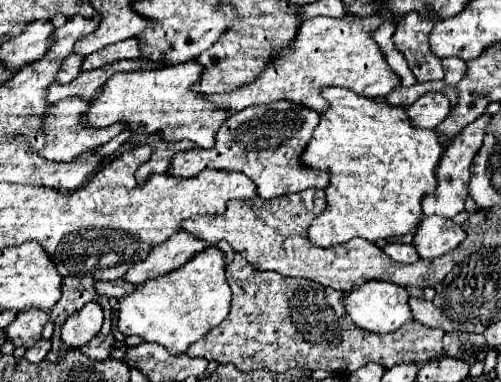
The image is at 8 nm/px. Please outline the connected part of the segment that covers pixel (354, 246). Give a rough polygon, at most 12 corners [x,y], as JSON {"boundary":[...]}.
{"boundary":[[319,188],[233,200],[183,230],[249,264],[351,292],[367,280],[433,288],[459,252],[413,264],[369,240],[309,240]]}

